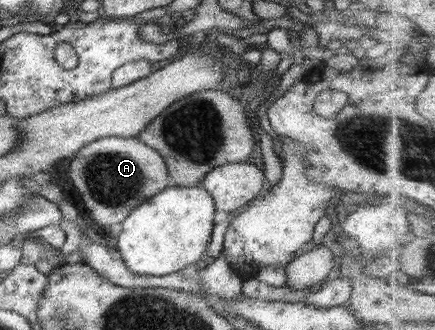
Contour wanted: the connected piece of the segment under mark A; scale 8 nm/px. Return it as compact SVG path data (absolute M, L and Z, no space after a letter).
M137 137L95 139L76 151L71 159L67 171L71 185L79 193L91 219L105 227L121 223L139 203L145 203L149 197L172 184L163 158Z

